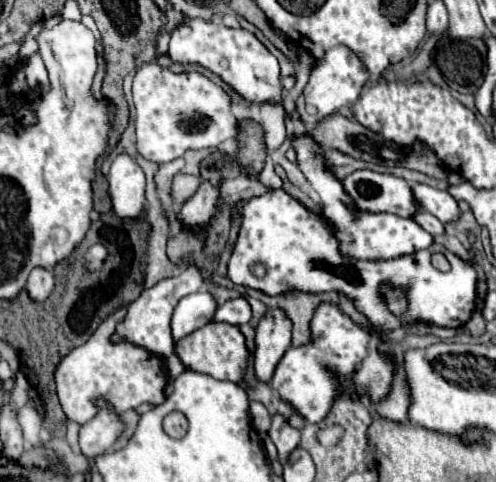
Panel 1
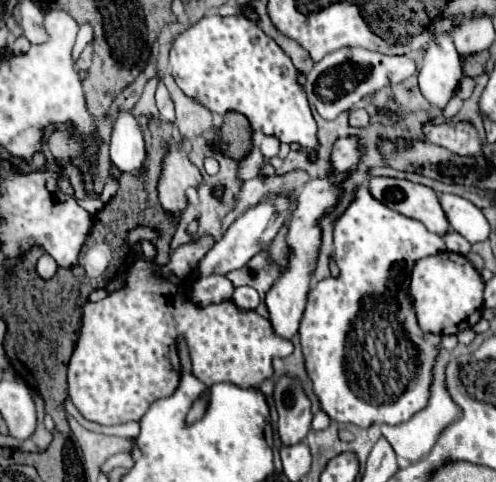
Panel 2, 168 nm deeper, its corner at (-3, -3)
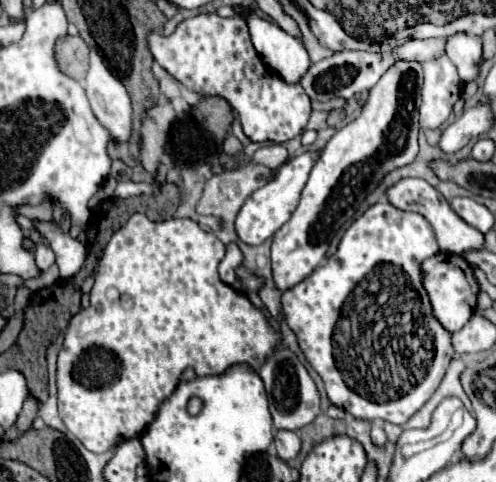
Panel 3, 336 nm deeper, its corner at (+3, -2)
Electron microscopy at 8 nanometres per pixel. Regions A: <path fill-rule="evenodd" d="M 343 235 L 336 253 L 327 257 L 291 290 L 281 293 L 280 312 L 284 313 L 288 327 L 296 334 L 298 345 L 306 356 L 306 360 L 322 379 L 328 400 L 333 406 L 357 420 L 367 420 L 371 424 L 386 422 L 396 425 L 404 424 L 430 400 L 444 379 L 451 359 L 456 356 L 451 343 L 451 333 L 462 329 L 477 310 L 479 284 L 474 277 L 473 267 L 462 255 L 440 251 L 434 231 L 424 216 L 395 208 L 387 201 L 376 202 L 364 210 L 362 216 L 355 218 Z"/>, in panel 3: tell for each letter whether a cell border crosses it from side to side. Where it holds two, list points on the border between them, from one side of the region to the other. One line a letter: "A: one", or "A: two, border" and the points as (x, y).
A: two, border (440, 251), (421, 262), (421, 282), (428, 296), (431, 313), (445, 329), (451, 332)

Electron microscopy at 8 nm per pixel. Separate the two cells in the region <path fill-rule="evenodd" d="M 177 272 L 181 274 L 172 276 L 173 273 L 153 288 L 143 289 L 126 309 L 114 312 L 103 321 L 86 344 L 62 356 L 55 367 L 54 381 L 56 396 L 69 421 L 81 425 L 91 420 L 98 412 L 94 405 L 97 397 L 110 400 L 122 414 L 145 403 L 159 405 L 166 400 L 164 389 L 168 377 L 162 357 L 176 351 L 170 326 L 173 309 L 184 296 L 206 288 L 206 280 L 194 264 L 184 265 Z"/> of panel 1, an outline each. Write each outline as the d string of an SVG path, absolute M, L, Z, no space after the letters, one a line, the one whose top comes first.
M194 264L184 265L177 272L181 272L181 274L172 276L175 274L173 273L168 279L161 280L153 288L142 290L139 297L126 307L124 318L117 322L115 331L109 336L110 342L113 344L127 343L139 346L159 357L166 357L176 351L170 326L173 309L184 296L205 290L206 288L206 280L201 276Z
M120 309L109 316L99 326L94 336L86 344L70 350L55 367L54 381L56 396L67 419L79 425L91 420L98 412L94 405L97 397L106 398L114 404L117 412L124 413L129 409L150 403L159 405L166 400L164 394L167 374L163 370L162 357L151 354L145 348L127 343L113 344L109 340L115 331L115 325L124 318L126 309Z

